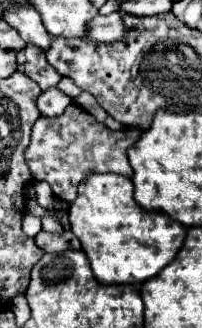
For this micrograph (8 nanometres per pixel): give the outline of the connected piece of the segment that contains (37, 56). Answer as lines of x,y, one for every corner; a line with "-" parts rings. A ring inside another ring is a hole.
25,47
25,55
27,55
27,63
25,63
25,73
39,83
39,87
45,91
49,87
55,87
61,81
61,75
47,63
45,59
45,51
39,51
39,47

